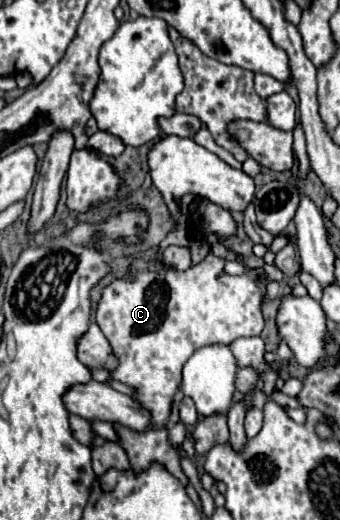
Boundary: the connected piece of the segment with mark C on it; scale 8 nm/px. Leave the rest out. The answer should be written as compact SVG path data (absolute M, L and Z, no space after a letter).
M208 254L198 266L192 266L186 272L176 272L174 268L168 268L162 262L150 264L150 262L138 260L132 266L132 280L114 280L110 286L104 288L102 300L96 310L96 322L100 330L104 332L104 336L110 340L114 354L118 356L118 368L112 372L112 378L138 390L132 398L152 412L152 422L154 422L154 430L142 432L142 434L114 424L120 438L120 446L128 454L134 474L148 470L150 464L160 464L182 484L188 484L188 478L180 470L180 456L168 444L166 440L168 430L164 428L170 416L174 392L182 380L182 366L202 346L230 344L232 340L242 336L258 336L264 328L260 304L262 304L262 292L256 280L252 276L224 274L224 260L216 258L214 254Z

